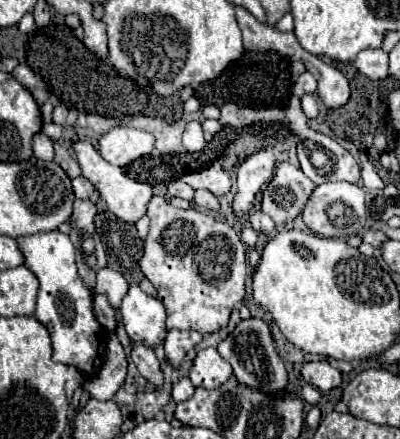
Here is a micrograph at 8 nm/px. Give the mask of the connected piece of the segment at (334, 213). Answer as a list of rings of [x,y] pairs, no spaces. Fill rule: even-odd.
[[[325,181],[317,185],[303,207],[301,213],[305,225],[323,237],[337,237],[337,239],[347,239],[351,235],[357,235],[363,231],[365,221],[367,221],[367,207],[365,207],[365,191],[359,185],[347,183],[347,181]]]

